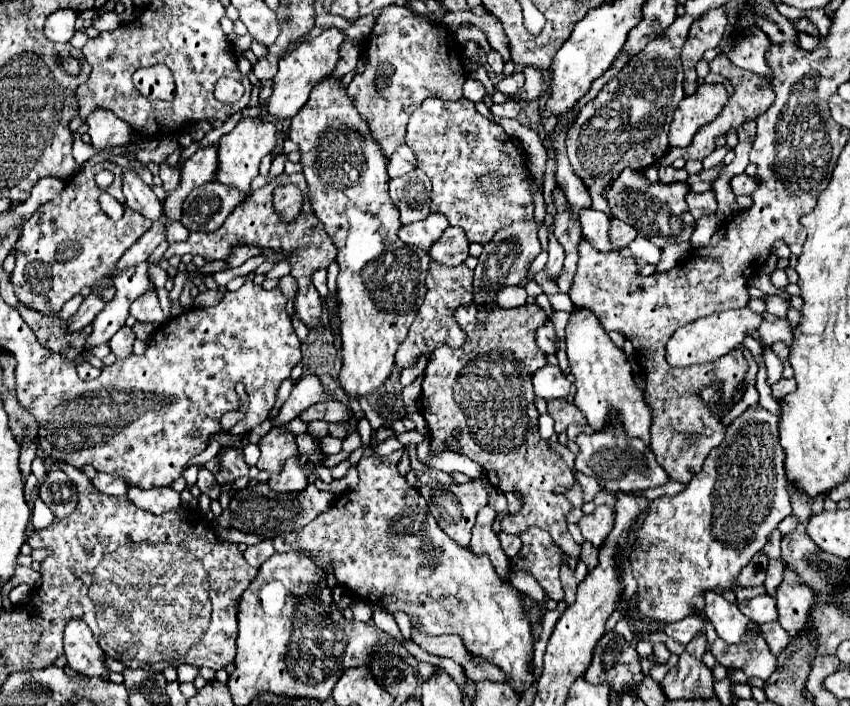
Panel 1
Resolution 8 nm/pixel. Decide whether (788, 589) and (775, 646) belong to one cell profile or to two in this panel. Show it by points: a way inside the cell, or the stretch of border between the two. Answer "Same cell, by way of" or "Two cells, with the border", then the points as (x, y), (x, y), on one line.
Two cells, with the border (778, 621), (779, 624), (781, 624), (781, 626), (783, 627), (783, 630), (789, 633), (791, 640)

